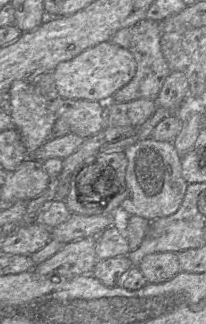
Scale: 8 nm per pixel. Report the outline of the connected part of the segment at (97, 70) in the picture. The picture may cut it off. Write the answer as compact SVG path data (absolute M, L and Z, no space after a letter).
M107 41L86 49L69 61L60 63L53 74L57 96L106 103L134 78L136 62L127 49Z

